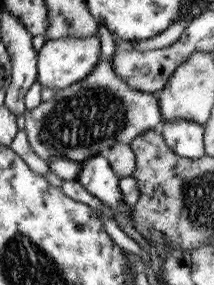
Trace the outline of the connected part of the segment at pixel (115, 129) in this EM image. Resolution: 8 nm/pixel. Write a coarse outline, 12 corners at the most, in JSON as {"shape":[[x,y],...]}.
{"shape":[[95,68],[23,113],[29,149],[82,162],[163,120],[157,95]]}

